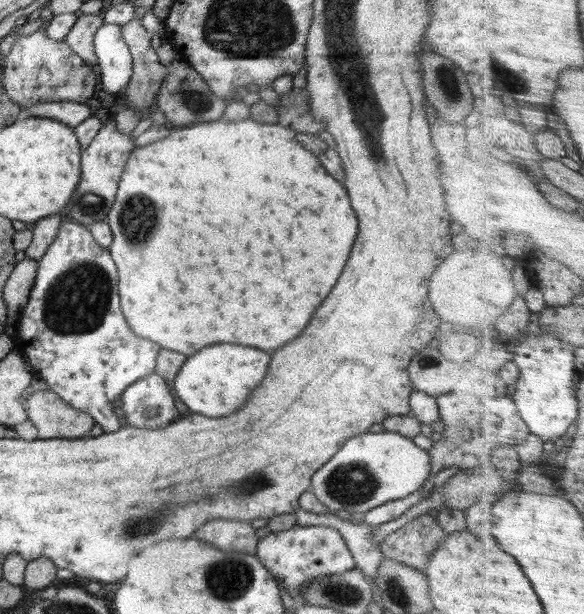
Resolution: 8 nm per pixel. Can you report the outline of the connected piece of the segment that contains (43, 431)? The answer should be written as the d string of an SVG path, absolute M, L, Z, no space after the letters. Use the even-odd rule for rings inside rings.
M33 392L25 401L28 420L37 428L37 439L82 439L95 421L67 405L55 392Z

